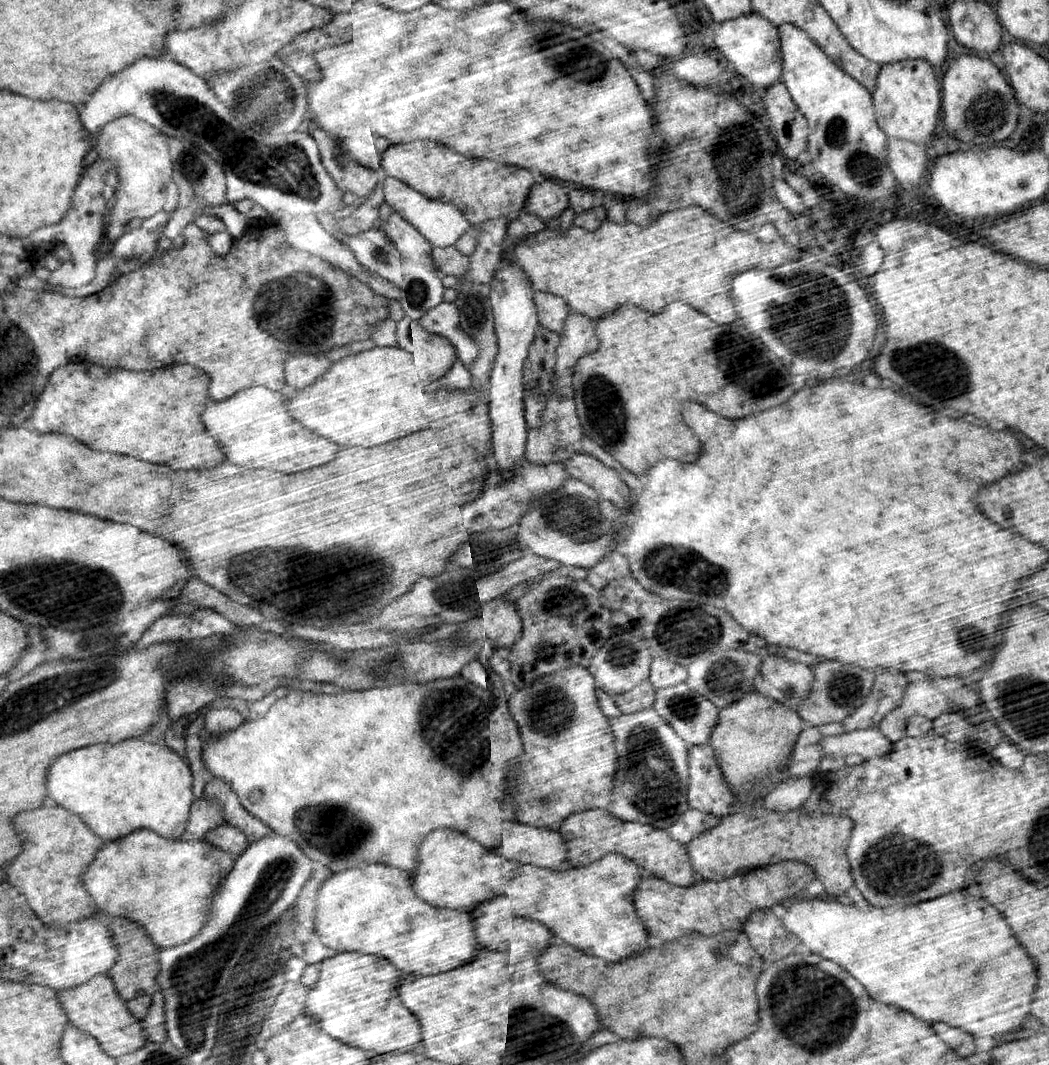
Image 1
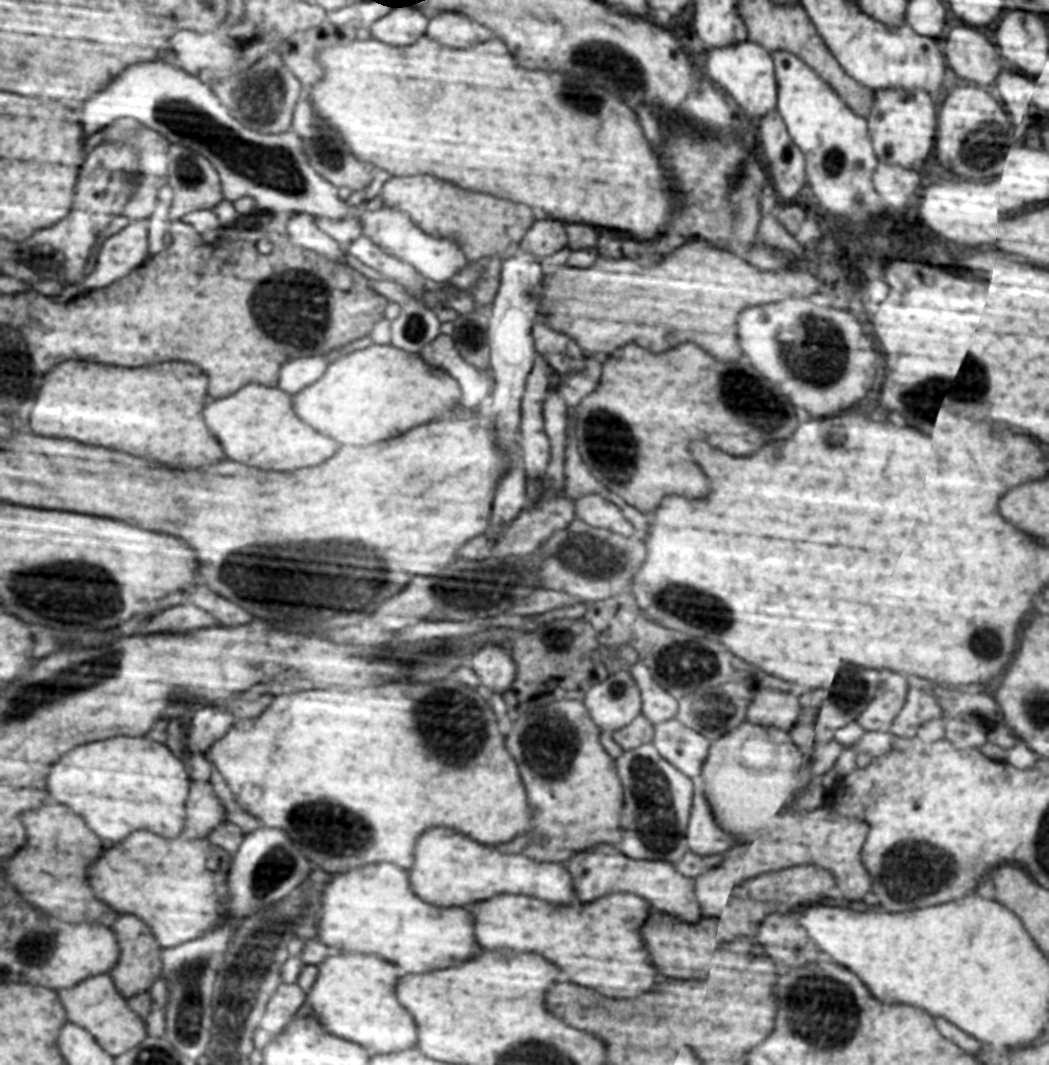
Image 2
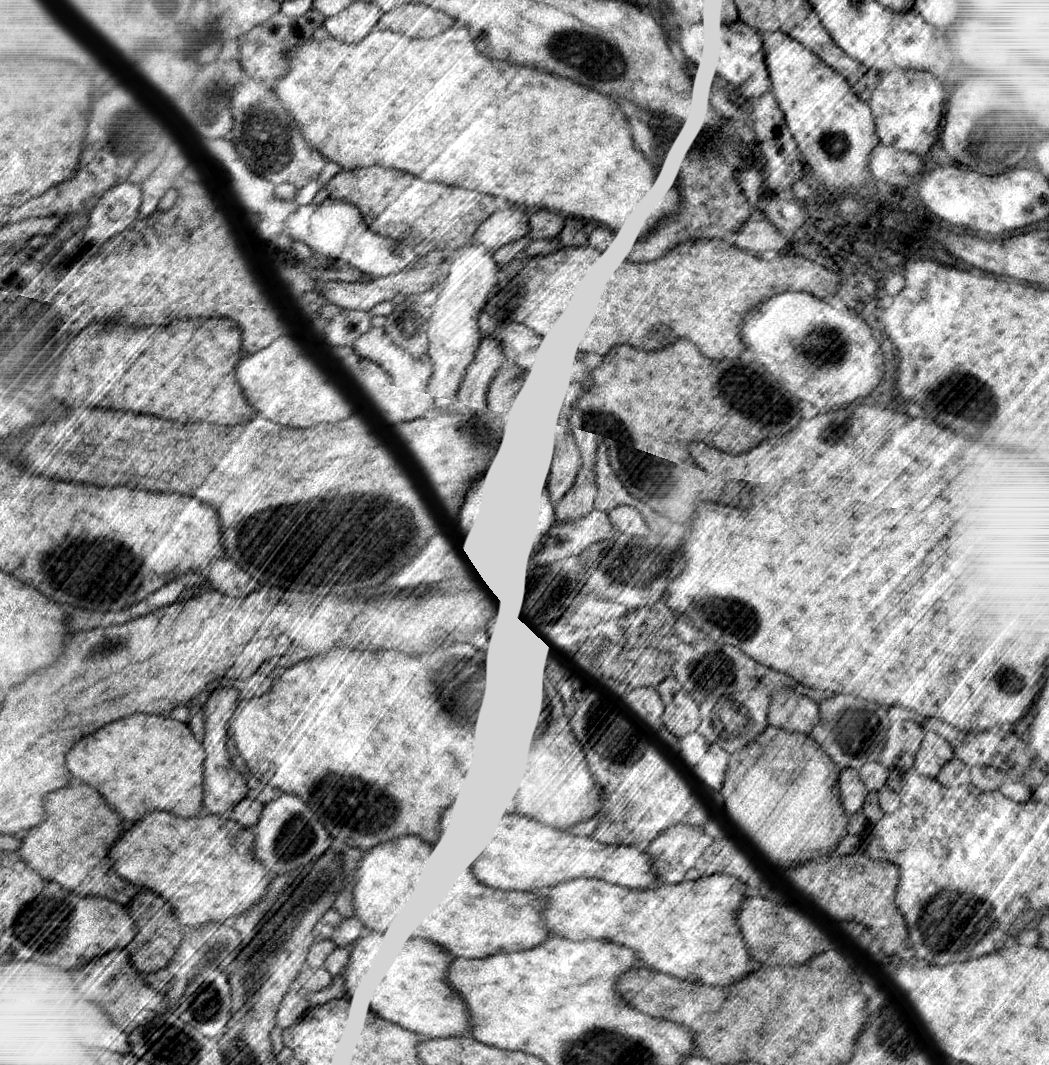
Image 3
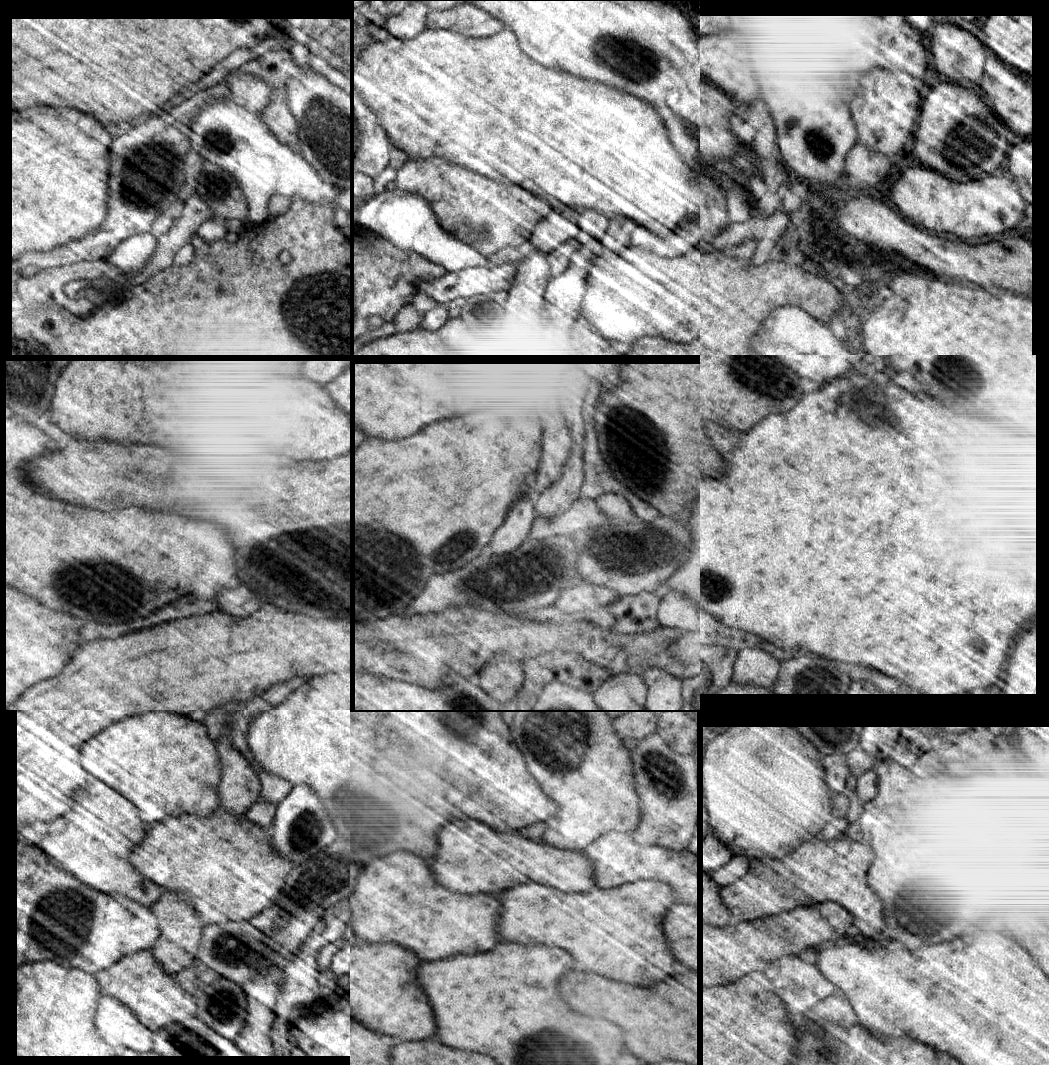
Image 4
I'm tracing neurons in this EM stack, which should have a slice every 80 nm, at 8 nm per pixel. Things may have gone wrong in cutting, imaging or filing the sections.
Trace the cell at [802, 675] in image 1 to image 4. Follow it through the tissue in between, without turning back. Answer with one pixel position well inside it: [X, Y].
[754, 668]

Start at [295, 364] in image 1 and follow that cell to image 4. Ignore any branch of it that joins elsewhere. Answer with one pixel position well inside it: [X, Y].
[325, 368]

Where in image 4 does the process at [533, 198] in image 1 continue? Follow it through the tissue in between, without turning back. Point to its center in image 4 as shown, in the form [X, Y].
[558, 228]

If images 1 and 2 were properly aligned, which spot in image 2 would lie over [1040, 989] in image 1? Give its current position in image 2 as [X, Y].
[1048, 991]

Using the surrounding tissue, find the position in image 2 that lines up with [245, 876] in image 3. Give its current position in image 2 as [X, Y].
[229, 901]

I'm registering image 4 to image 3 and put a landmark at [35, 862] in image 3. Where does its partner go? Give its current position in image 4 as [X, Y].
[49, 859]

